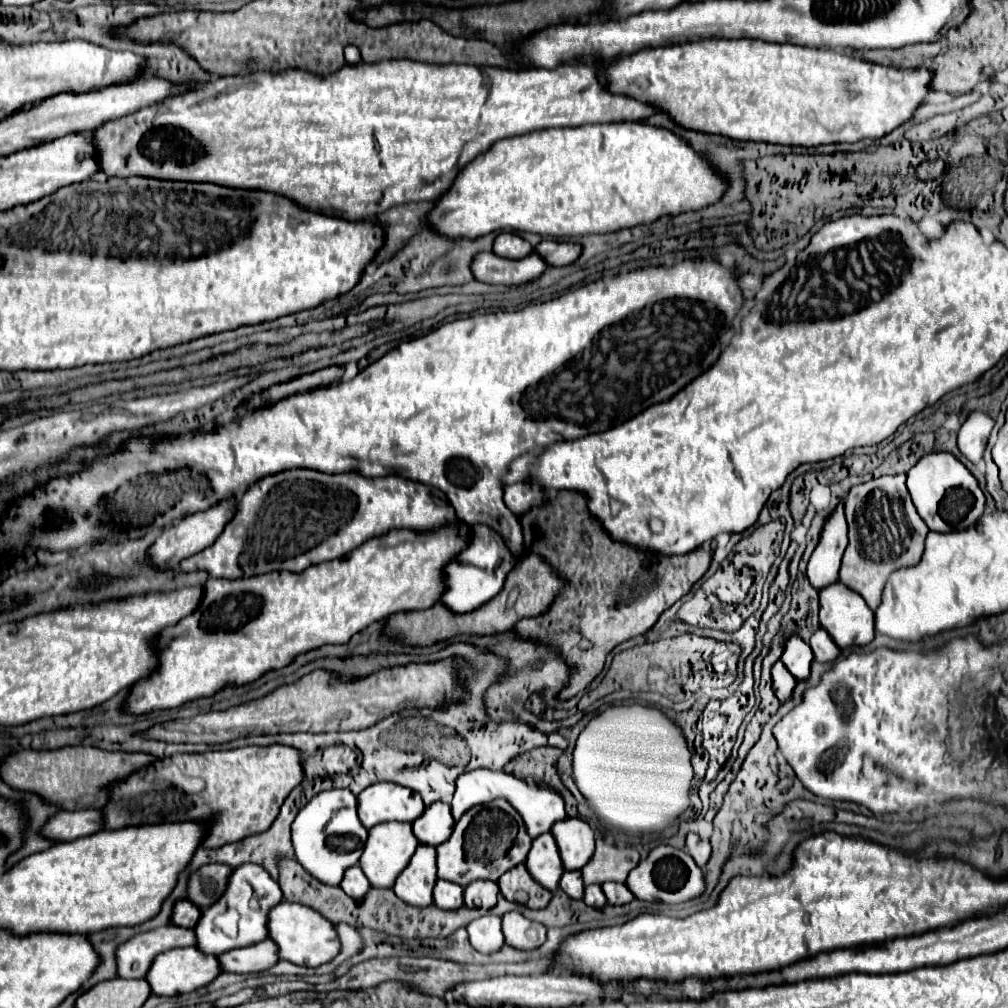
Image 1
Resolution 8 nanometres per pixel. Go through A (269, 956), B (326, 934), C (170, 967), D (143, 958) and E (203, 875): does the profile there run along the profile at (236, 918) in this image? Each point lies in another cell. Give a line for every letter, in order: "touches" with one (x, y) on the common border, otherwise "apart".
A: touches (242, 947)
B: touches (267, 918)
C: touches (204, 953)
D: touches (194, 936)
E: touches (221, 894)

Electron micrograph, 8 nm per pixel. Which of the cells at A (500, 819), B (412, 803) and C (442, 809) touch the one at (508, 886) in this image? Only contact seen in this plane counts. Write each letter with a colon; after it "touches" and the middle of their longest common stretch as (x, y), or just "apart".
A: touches (509, 869)
B: apart
C: apart

